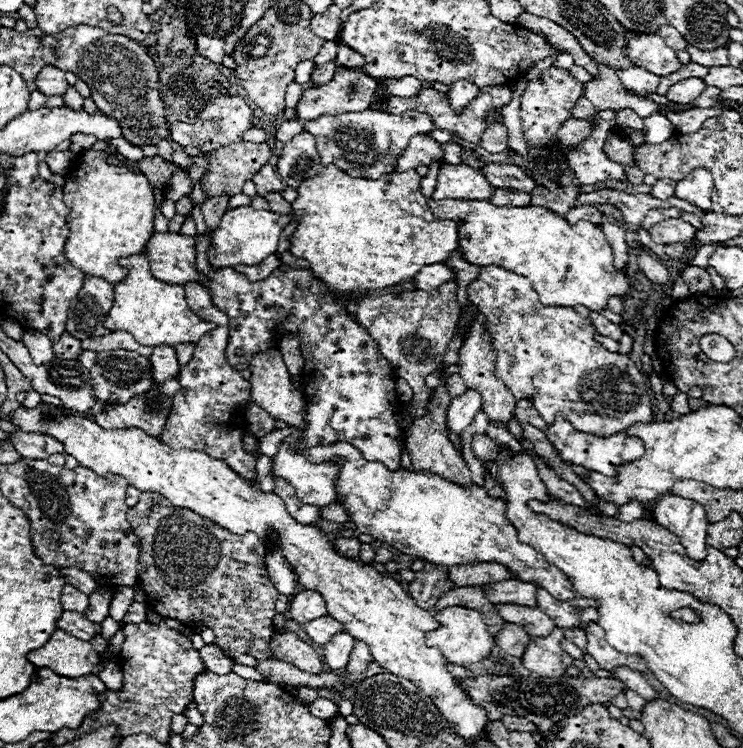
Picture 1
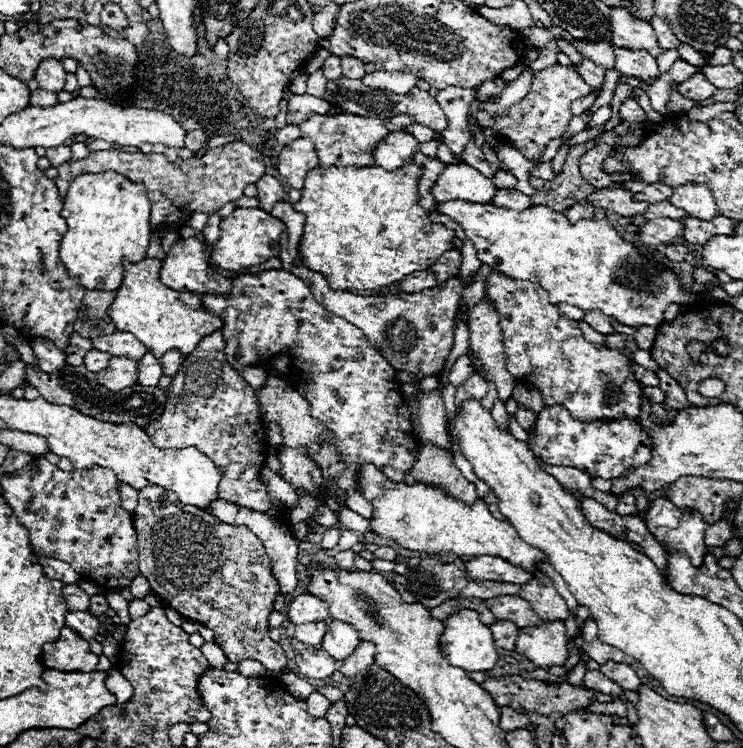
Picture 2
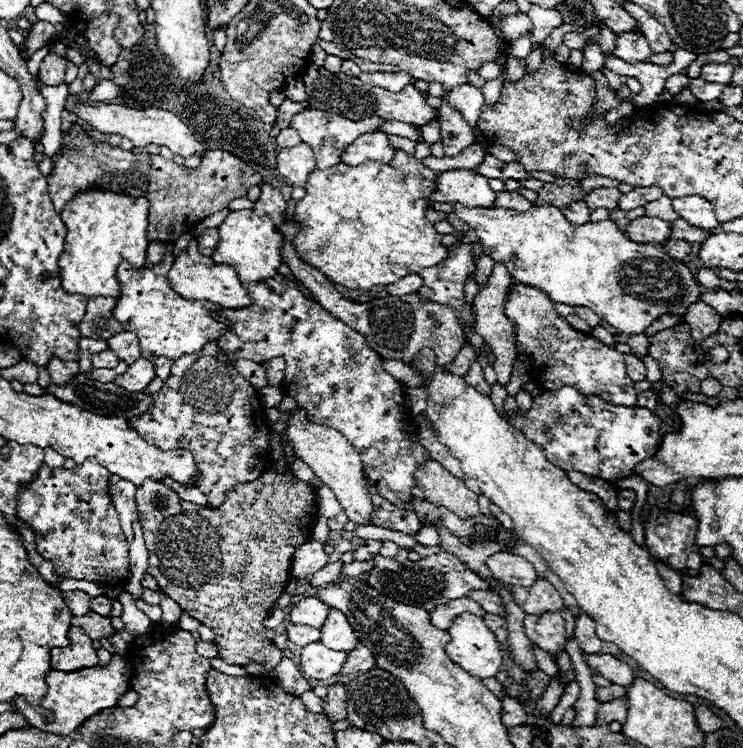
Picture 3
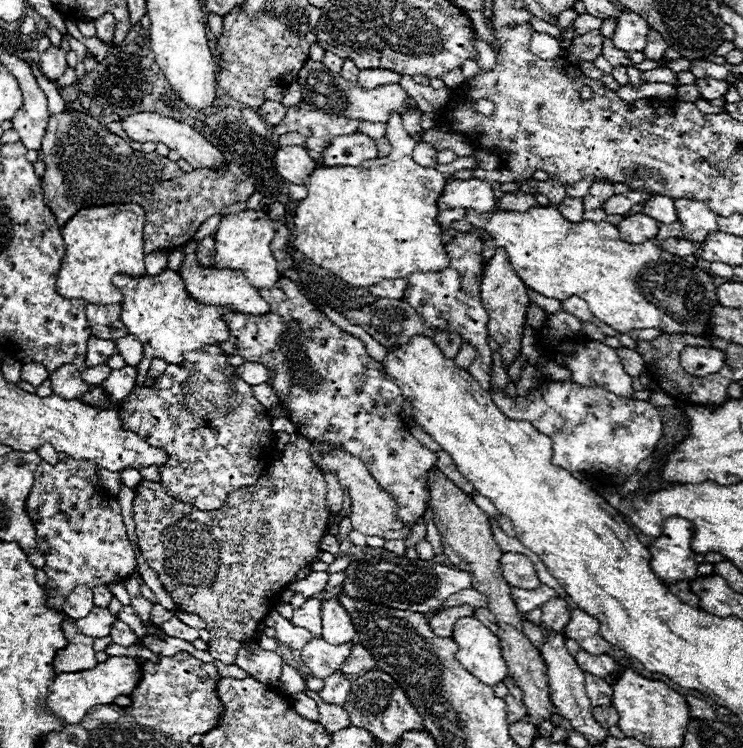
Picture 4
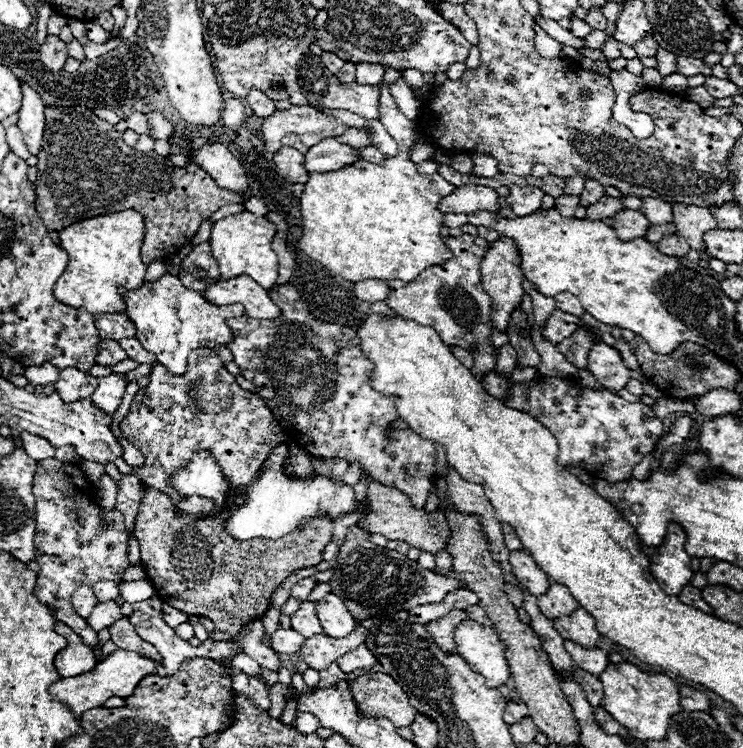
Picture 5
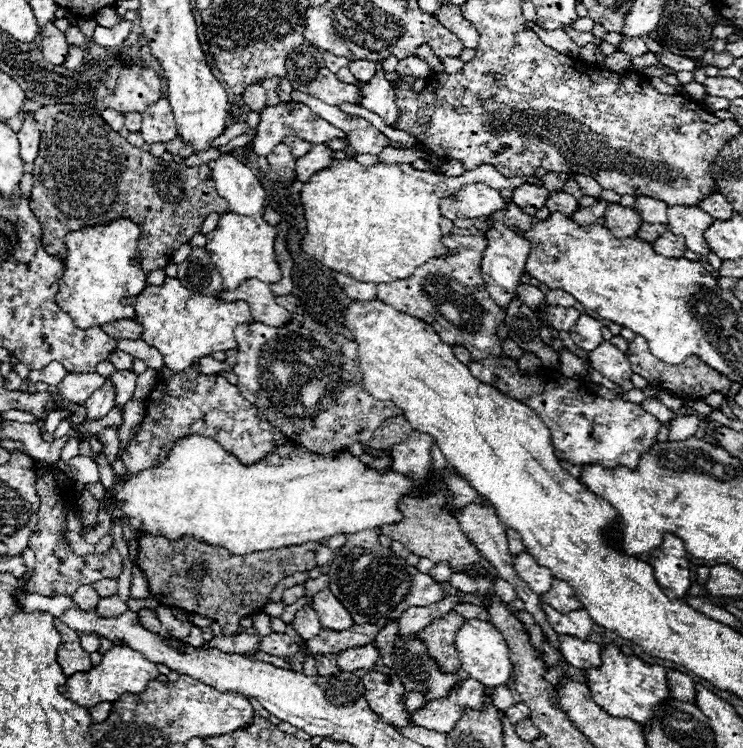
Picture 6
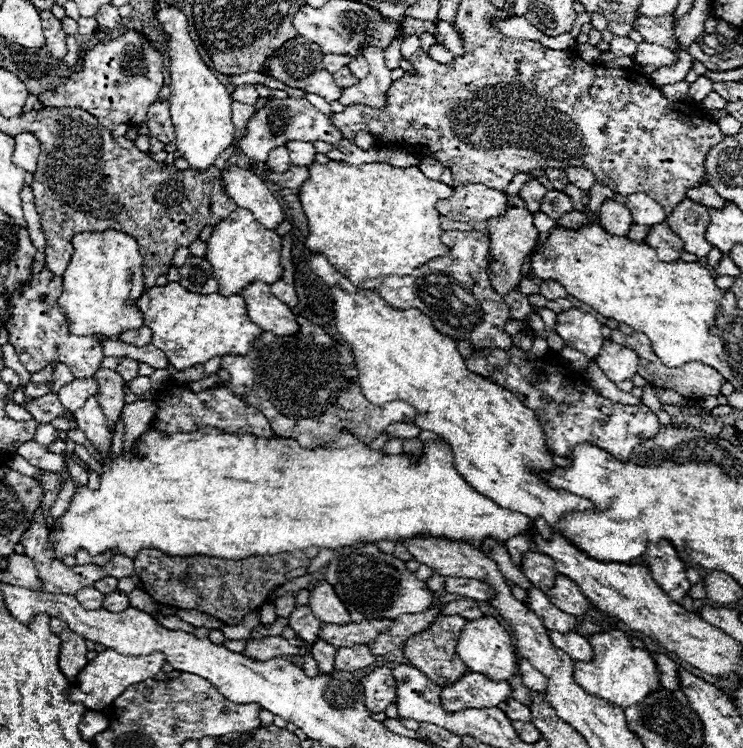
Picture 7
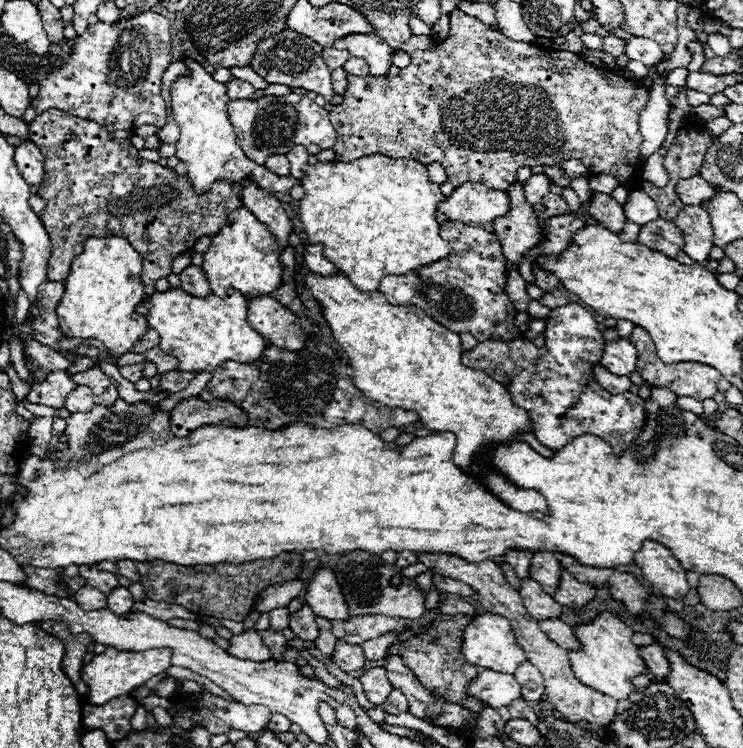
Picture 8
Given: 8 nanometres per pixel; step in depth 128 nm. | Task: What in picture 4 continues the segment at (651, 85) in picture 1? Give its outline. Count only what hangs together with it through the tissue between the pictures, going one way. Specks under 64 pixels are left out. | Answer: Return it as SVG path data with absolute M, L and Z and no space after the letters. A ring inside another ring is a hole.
M624 8L620 10L618 26L612 36L612 42L616 48L624 52L642 52L646 46L648 32L650 32L648 22L642 16L638 16L636 12Z

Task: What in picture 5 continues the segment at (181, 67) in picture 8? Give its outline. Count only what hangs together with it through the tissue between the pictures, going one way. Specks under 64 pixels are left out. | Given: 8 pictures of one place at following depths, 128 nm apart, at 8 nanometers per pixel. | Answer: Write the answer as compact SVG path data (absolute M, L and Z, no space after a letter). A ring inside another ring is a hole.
M150 112L148 122L150 122L150 138L154 140L168 140L174 134L174 124L168 122L160 112Z

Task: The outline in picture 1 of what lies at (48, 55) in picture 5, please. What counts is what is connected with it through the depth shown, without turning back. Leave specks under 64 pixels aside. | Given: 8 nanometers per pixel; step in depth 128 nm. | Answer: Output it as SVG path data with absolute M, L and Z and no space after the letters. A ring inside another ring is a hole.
M46 66L38 72L36 86L46 96L62 96L68 88L68 82L66 82L62 70L58 70L54 66Z

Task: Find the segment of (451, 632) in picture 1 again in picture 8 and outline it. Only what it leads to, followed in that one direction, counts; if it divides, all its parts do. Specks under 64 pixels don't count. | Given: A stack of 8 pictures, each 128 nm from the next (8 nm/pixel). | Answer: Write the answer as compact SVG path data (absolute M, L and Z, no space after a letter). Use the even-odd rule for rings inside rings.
M480 614L474 618L474 622L470 626L464 628L464 636L462 636L462 654L466 660L470 660L470 664L474 666L484 666L488 670L494 672L504 672L504 674L514 674L514 670L526 662L526 652L518 646L510 622L500 616L500 614Z

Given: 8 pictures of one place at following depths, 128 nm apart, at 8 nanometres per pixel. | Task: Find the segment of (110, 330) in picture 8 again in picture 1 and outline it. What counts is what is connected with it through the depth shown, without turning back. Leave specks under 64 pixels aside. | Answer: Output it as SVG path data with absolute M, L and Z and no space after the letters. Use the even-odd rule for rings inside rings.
M84 150L74 158L68 174L64 176L64 202L70 208L70 234L64 244L66 258L70 264L82 268L86 276L98 276L110 284L118 284L128 274L128 270L118 264L120 258L144 252L152 236L156 210L156 200L146 176L132 174L122 166L108 166L104 162L106 156L114 154L120 156L112 150Z

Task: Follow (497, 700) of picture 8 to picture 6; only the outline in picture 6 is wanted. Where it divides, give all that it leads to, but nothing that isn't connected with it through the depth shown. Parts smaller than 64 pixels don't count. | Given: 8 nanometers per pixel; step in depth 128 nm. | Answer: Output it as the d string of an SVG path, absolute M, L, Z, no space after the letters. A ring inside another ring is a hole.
M470 676L462 678L460 684L456 684L446 698L434 700L426 708L414 712L412 722L428 730L450 732L450 728L454 728L464 710L478 710L484 706L486 694L490 694L490 688L486 688L482 682Z

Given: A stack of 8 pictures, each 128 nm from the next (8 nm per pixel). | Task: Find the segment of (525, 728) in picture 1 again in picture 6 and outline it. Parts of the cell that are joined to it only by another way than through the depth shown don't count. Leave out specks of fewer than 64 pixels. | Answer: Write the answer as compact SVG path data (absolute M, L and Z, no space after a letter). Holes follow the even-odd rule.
M514 704L514 706L510 706L506 712L504 712L506 716L508 716L508 720L512 722L512 724L516 724L518 720L524 720L524 718L528 718L530 716L530 710L526 708L526 704Z

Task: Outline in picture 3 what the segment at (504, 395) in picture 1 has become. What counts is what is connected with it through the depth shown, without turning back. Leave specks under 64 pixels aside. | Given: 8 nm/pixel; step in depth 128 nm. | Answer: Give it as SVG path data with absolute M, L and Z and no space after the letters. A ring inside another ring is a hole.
M494 264L494 270L490 274L490 278L486 280L486 284L480 288L480 292L476 294L474 298L474 312L476 312L476 324L474 324L474 330L490 344L490 352L496 356L496 364L494 364L494 370L496 370L496 376L498 376L498 382L500 384L506 384L510 380L510 374L512 374L512 364L516 360L516 330L514 330L514 324L508 320L506 312L504 312L504 304L508 300L508 294L510 294L510 288L514 286L514 278L508 274L506 266L504 264Z

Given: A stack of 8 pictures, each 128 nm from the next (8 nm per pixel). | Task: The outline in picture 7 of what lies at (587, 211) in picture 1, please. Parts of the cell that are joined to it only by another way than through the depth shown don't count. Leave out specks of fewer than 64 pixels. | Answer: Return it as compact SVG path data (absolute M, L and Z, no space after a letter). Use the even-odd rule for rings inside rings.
M550 190L550 192L544 196L542 204L540 204L540 212L544 212L544 214L548 214L550 218L558 220L562 214L572 212L572 200L570 200L564 192Z

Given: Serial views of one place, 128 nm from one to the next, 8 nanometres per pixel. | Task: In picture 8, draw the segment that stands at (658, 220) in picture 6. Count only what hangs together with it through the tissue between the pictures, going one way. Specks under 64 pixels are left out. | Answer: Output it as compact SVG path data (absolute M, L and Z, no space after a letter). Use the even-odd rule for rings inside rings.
M630 190L628 200L624 202L624 216L634 224L648 224L658 218L658 208L650 196L640 190Z

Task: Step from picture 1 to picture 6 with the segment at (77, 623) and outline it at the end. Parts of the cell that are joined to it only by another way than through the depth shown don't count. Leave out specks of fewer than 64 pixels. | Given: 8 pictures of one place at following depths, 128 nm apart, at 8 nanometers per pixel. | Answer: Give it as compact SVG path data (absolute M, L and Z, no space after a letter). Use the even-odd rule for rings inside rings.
M118 596L100 598L100 604L98 604L98 608L96 608L96 612L98 612L100 616L108 616L108 618L112 618L112 616L120 616L120 614L124 614L126 610L128 610L126 602L120 600Z

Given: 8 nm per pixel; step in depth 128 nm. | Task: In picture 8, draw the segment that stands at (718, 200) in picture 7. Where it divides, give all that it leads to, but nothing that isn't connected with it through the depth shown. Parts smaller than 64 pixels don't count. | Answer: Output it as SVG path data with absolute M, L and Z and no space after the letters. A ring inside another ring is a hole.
M692 176L686 180L680 180L676 184L676 192L678 198L682 200L682 204L700 204L702 200L710 200L714 196L714 186L708 184L702 176Z

